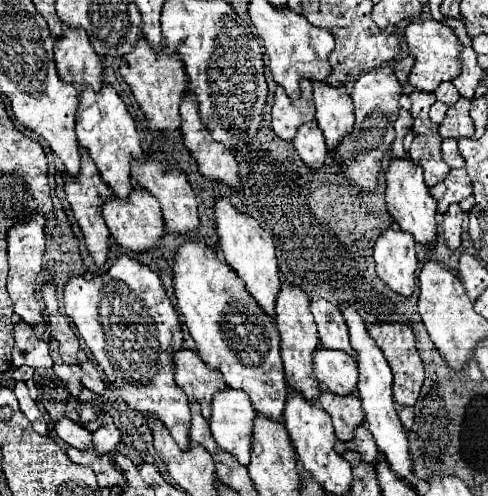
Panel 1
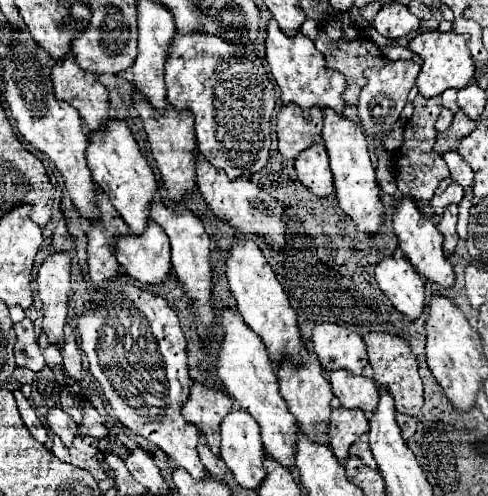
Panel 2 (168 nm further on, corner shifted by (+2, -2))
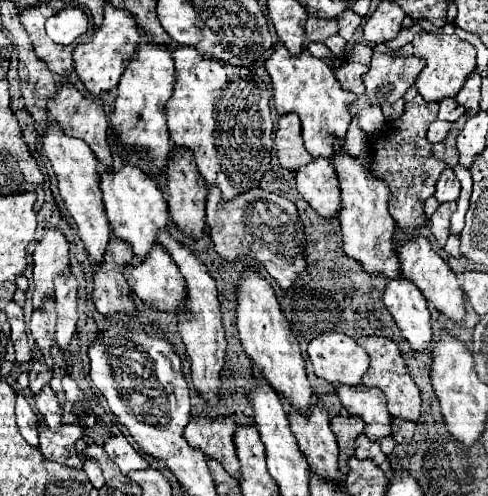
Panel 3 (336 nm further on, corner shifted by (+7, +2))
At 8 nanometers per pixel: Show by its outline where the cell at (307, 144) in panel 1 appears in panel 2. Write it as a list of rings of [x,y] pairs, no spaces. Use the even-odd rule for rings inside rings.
[[[314,142],[310,148],[306,148],[306,152],[300,152],[294,166],[298,172],[298,180],[304,186],[308,186],[316,196],[322,198],[334,192],[332,172],[324,142]]]

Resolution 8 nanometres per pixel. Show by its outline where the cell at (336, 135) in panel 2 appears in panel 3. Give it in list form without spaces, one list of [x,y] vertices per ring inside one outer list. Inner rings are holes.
[[[339,148],[337,154],[333,156],[333,164],[339,176],[341,200],[343,200],[343,208],[339,214],[341,234],[343,234],[343,252],[349,258],[363,264],[363,270],[373,276],[381,274],[385,278],[399,278],[401,276],[399,258],[393,246],[393,234],[395,234],[397,224],[387,210],[389,186],[373,178],[371,172],[357,158],[343,154],[343,148]]]

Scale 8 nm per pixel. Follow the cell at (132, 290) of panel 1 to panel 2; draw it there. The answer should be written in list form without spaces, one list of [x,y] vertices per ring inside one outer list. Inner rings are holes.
[[[116,280],[106,290],[108,306],[86,310],[78,318],[78,336],[88,356],[90,372],[100,382],[116,418],[134,434],[154,442],[198,480],[206,474],[196,452],[200,432],[194,424],[186,424],[180,414],[192,380],[186,364],[186,338],[178,316],[162,296],[130,282]]]

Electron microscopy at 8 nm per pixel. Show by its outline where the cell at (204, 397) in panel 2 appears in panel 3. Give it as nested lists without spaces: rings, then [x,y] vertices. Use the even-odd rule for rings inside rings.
[[[197,418],[185,428],[185,440],[191,448],[201,450],[207,458],[217,460],[235,480],[241,478],[239,474],[239,460],[233,448],[233,432],[237,424],[231,418],[221,420],[207,420]]]

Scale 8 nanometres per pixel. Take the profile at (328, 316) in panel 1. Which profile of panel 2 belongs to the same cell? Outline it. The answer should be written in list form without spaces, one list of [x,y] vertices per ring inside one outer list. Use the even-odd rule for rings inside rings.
[[[322,322],[312,330],[312,344],[324,368],[346,368],[352,374],[362,374],[368,354],[364,340],[348,326]]]

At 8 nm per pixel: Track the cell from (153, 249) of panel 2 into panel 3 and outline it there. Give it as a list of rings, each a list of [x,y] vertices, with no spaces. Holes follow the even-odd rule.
[[[155,244],[147,256],[147,260],[139,262],[137,266],[131,264],[125,268],[125,278],[133,290],[133,294],[137,298],[141,298],[143,302],[147,302],[153,310],[161,310],[161,312],[179,312],[179,310],[187,310],[187,288],[185,288],[185,280],[177,268],[177,264],[173,262],[173,258],[165,252],[165,248],[161,244]]]

